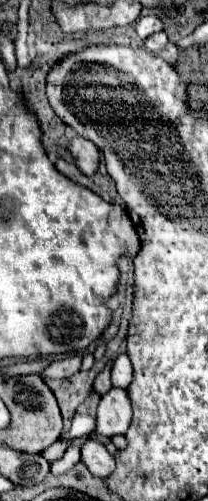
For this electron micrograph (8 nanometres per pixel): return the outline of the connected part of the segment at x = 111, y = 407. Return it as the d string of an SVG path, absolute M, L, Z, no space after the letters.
M111 387L109 393L101 395L97 409L97 433L113 437L123 435L131 423L131 401L127 389Z

